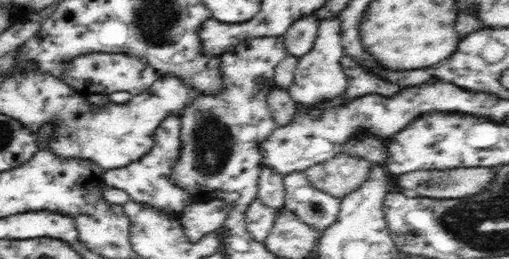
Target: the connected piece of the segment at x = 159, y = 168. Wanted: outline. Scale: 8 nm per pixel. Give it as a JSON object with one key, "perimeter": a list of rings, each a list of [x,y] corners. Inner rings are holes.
{"perimeter":[[[167,115],[163,123],[155,129],[153,139],[154,146],[149,153],[125,167],[105,170],[101,178],[106,186],[128,193],[131,201],[138,201],[163,213],[180,213],[184,207],[192,203],[190,193],[171,184],[170,180],[174,161],[183,149],[183,143],[180,140],[180,119],[175,115]]]}

